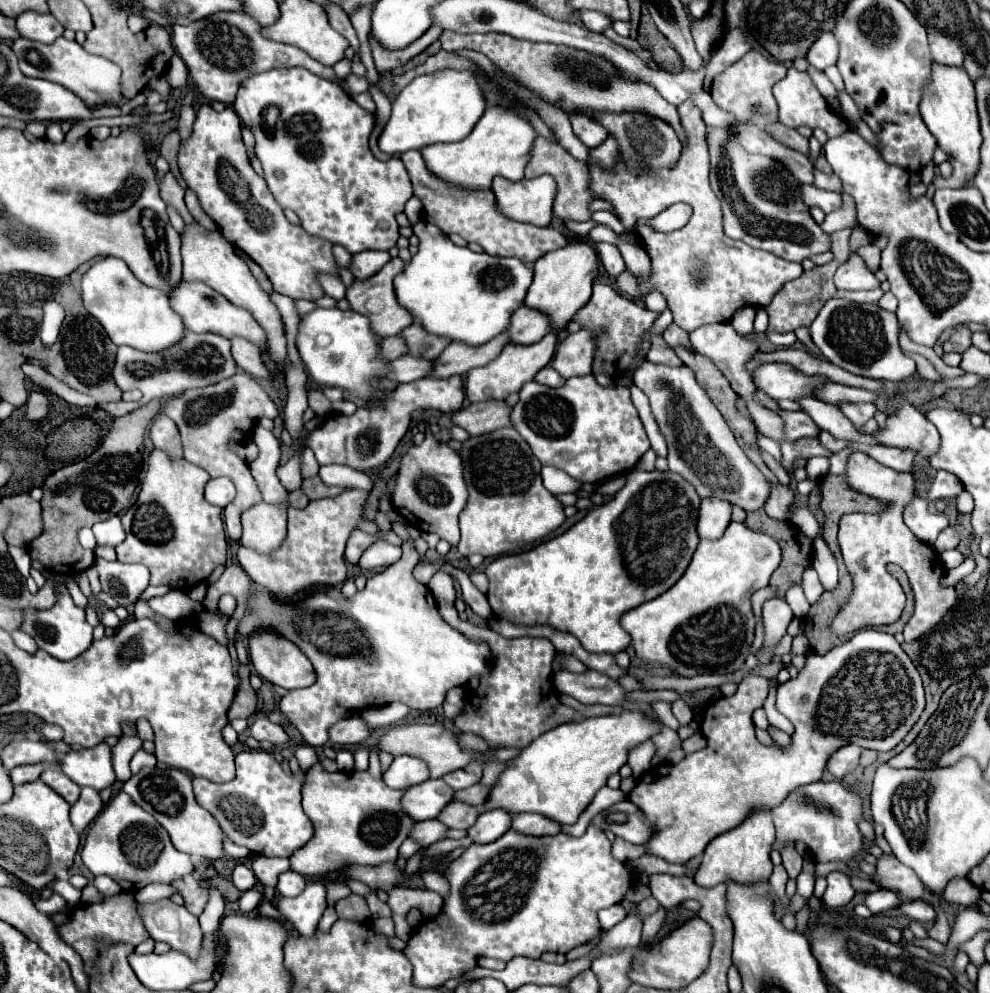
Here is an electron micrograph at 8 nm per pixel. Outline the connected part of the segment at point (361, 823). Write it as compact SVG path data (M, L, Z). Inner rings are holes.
M319 763L311 765L305 775L303 783L303 811L313 823L313 837L307 845L297 849L291 859L291 869L307 875L307 877L323 877L325 873L341 871L349 865L383 865L397 859L399 845L407 839L407 831L411 829L413 821L401 811L399 799L403 791L389 789L383 779L373 779L367 771L355 773L355 771L337 771L327 773Z

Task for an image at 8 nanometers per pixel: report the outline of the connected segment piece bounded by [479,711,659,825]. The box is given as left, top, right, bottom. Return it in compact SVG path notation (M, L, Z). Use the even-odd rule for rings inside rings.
M633 711L563 723L539 735L507 763L491 787L485 807L479 807L479 811L505 809L511 817L519 813L539 813L559 825L573 825L597 789L605 785L609 773L617 773L619 767L627 763L627 751L657 731L651 719Z

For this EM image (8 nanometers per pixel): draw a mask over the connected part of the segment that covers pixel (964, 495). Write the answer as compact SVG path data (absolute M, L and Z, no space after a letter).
M963 491L956 499L957 509L960 513L972 513L974 509L974 500L971 494Z

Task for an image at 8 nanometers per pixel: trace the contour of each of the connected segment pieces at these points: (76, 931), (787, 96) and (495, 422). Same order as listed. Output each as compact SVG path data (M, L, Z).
M119 893L119 895L113 895L109 897L107 901L103 903L97 903L97 905L83 905L79 903L73 913L71 913L71 923L65 923L59 927L59 935L65 943L69 943L79 955L81 959L85 961L85 971L87 975L91 975L93 971L93 961L97 957L97 949L93 947L95 941L109 941L109 943L131 943L131 945L137 945L145 939L149 939L137 911L135 911L135 897L129 895L129 893Z
M789 67L787 77L773 87L773 95L775 95L777 105L779 105L779 123L783 123L787 127L793 127L793 129L797 129L799 125L809 125L811 129L821 127L829 137L837 137L837 135L841 135L841 133L845 133L849 129L847 119L841 117L841 115L835 115L827 107L823 95L819 93L819 89L811 81L809 73L805 73L805 71L801 73L801 71Z
M505 401L473 403L467 409L453 413L451 421L455 425L463 427L469 435L485 435L485 433L491 433L495 429L511 425L509 411L511 411L511 407L507 407Z

